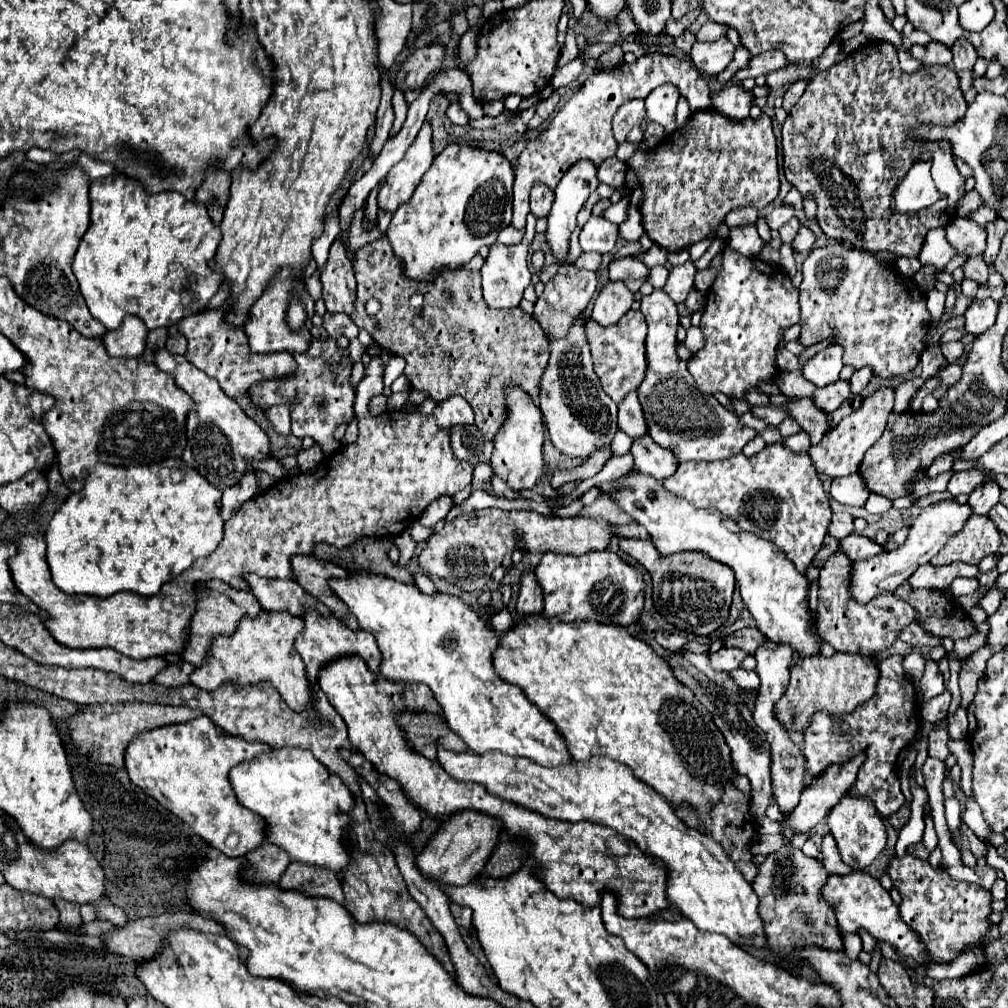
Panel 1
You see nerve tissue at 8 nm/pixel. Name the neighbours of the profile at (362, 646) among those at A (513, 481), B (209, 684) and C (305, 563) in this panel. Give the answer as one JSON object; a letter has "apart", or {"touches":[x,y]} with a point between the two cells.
{"A":"apart","B":{"touches":[300,654]},"C":{"touches":[338,617]}}

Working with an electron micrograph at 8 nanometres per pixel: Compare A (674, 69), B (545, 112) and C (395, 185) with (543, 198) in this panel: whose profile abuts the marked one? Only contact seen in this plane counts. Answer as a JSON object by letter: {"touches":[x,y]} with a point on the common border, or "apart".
{"A":{"touches":[531,188]},"B":"apart","C":"apart"}

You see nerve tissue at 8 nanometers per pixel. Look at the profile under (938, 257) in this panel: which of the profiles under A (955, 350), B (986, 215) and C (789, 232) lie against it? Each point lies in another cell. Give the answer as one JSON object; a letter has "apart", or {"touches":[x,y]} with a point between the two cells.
{"A":"apart","B":"apart","C":"apart"}

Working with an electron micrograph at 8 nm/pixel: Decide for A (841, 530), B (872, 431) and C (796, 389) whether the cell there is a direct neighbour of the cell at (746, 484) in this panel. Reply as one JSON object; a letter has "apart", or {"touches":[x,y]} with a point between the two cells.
{"A":{"touches":[830,523]},"B":{"touches":[814,463]},"C":"apart"}

